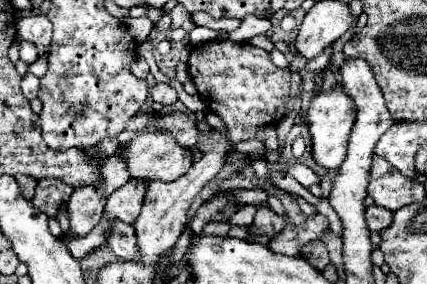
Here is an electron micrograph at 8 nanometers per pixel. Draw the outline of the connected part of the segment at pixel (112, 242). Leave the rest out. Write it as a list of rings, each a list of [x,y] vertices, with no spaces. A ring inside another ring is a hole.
[[[121,220],[111,222],[111,230],[107,234],[107,246],[119,256],[119,258],[137,258],[137,246],[135,246],[135,230],[131,224],[125,224]]]

